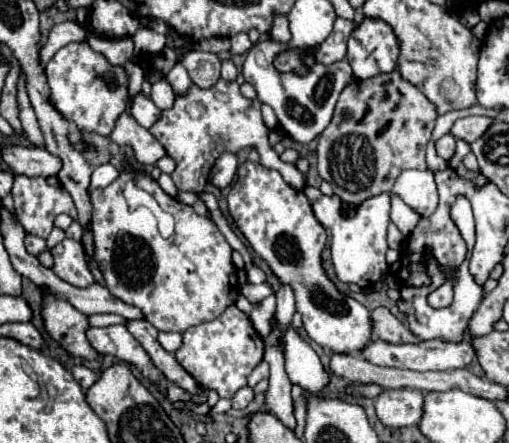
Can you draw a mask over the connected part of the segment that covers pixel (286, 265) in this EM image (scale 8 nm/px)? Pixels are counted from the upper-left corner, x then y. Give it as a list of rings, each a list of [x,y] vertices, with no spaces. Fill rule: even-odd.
[[[245,161],[237,175],[227,197],[229,211],[253,251],[269,263],[283,285],[293,287],[297,311],[303,315],[307,335],[331,353],[359,353],[359,349],[371,341],[371,313],[359,301],[339,293],[327,279],[321,267],[321,251],[327,235],[323,225],[315,221],[305,193],[287,185],[277,171],[267,169],[261,163]]]

